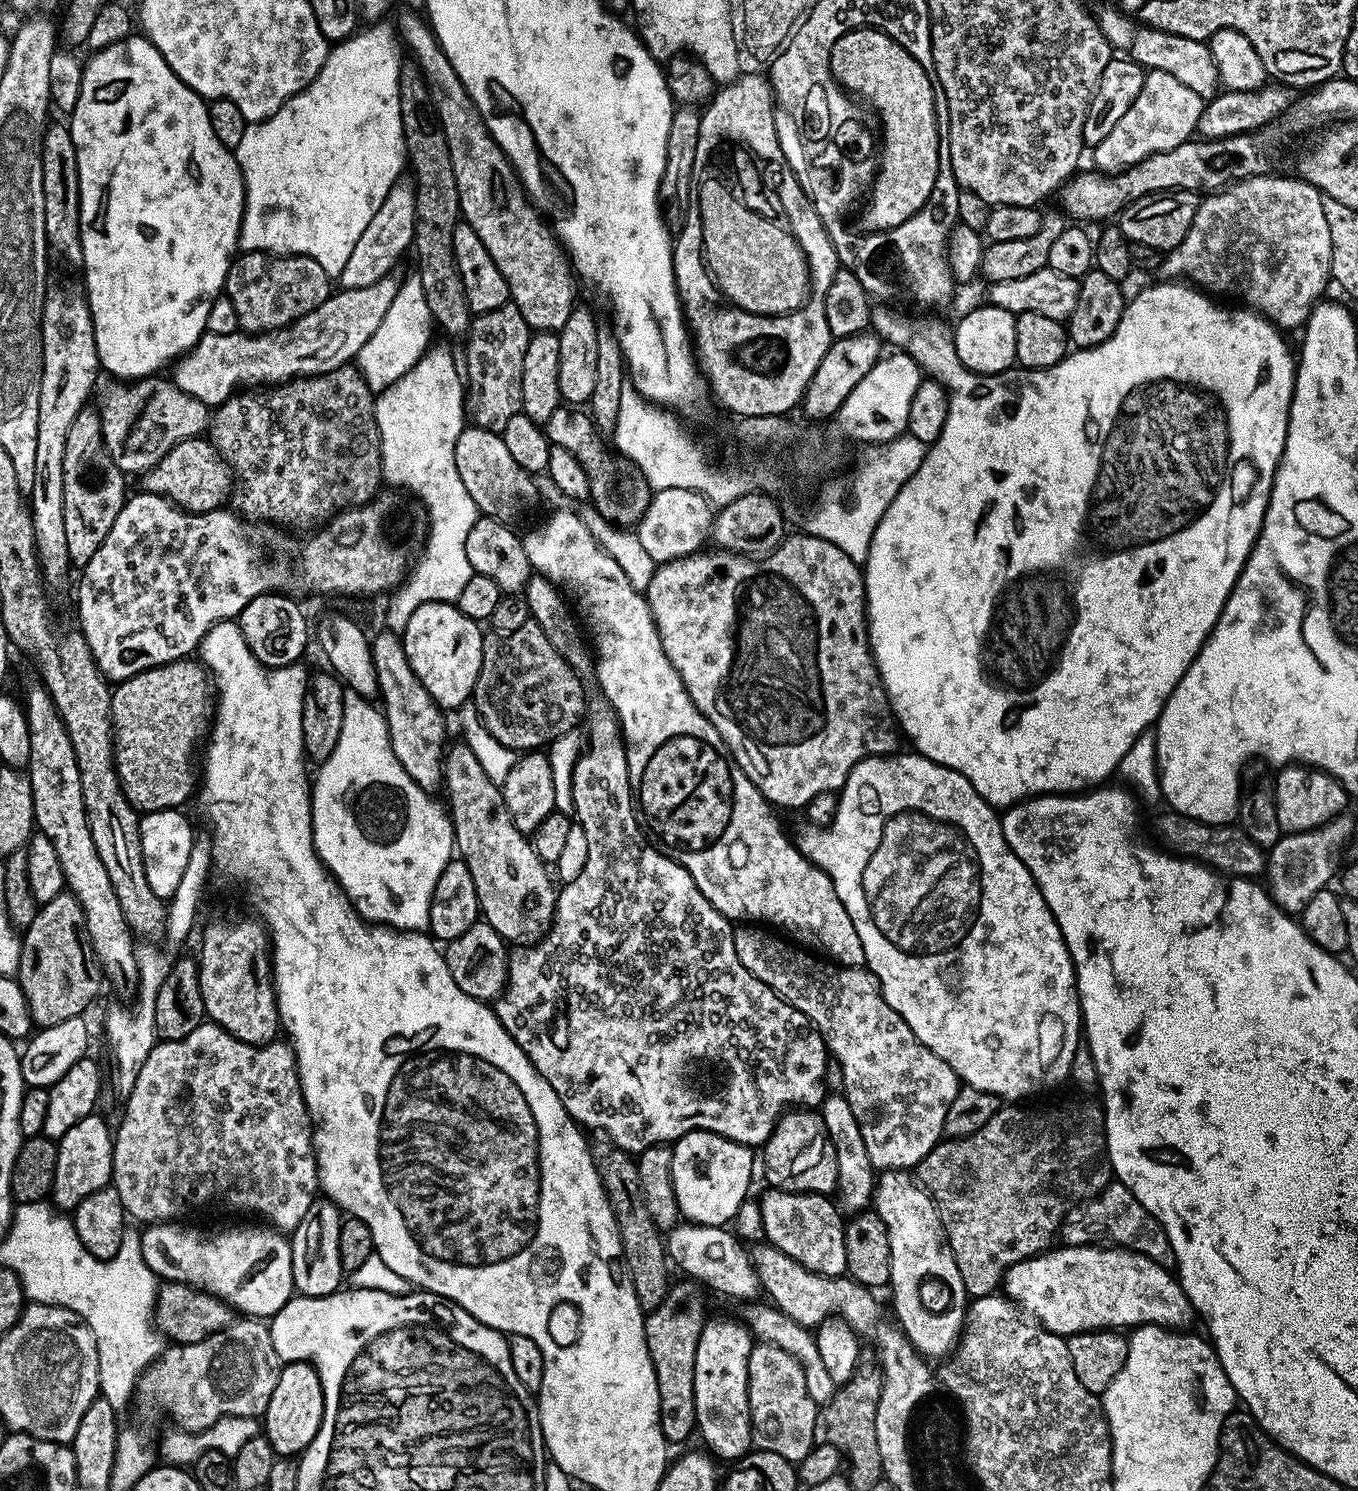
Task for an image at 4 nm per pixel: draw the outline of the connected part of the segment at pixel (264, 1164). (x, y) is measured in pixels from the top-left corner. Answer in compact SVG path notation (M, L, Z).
M205 1022L198 1030L186 1034L186 1038L177 1040L160 1040L150 1050L142 1070L138 1074L138 1082L134 1082L134 1090L126 1097L128 1104L124 1108L124 1117L120 1125L115 1125L112 1142L112 1182L111 1187L118 1190L118 1198L122 1198L122 1206L129 1217L141 1220L141 1225L162 1224L175 1221L188 1204L208 1204L217 1196L228 1208L236 1212L253 1212L261 1216L273 1229L290 1234L306 1218L306 1210L318 1199L320 1175L316 1169L316 1152L312 1148L314 1125L312 1115L304 1101L304 1091L300 1085L300 1075L296 1069L296 1055L292 1053L292 1045L288 1042L273 1042L262 1047L250 1046L246 1042L238 1042L234 1034L222 1030L216 1024Z

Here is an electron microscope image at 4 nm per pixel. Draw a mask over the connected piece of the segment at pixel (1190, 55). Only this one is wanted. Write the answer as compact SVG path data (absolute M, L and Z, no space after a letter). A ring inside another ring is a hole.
M1116 6L1097 11L1095 17L1106 42L1111 44L1117 53L1127 54L1145 70L1174 74L1178 82L1190 86L1190 90L1194 90L1194 94L1198 94L1206 102L1217 95L1221 87L1220 75L1212 57L1211 47L1205 41L1182 38L1178 34L1164 32L1161 28L1147 27Z

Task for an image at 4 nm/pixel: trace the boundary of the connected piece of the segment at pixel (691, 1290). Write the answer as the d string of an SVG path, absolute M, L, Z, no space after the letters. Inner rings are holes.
M680 1278L668 1289L657 1309L644 1317L644 1337L652 1365L656 1367L660 1429L669 1445L688 1440L697 1431L694 1410L694 1354L698 1354L698 1338L709 1319L705 1289L691 1278Z

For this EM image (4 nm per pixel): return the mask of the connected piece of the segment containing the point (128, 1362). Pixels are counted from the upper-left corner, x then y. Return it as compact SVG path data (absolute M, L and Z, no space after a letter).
M35 1200L15 1205L6 1243L12 1247L12 1257L7 1257L6 1263L14 1270L14 1274L18 1274L25 1297L38 1304L55 1304L58 1308L68 1308L78 1314L92 1331L98 1350L99 1395L104 1396L110 1406L124 1410L128 1404L124 1388L135 1389L148 1365L153 1364L166 1348L165 1337L154 1323L158 1277L142 1258L139 1235L135 1231L132 1233L132 1230L125 1231L118 1254L109 1260L99 1260L84 1249L71 1219L63 1211L44 1200Z

